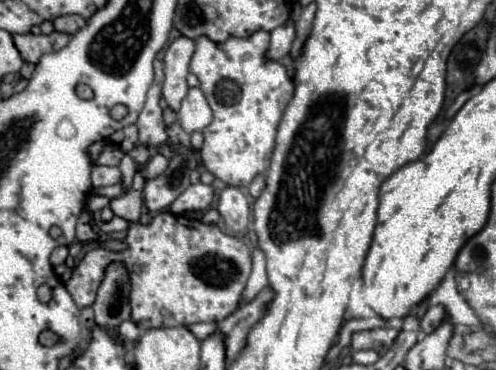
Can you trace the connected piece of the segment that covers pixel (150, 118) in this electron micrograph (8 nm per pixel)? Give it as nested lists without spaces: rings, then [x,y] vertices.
[[[156,61],[154,67],[156,67],[156,77],[148,91],[146,105],[136,121],[136,127],[140,133],[140,143],[144,143],[144,145],[160,145],[166,141],[166,129],[164,129],[164,119],[162,119],[162,107],[160,107],[164,71],[162,71],[160,61]]]

